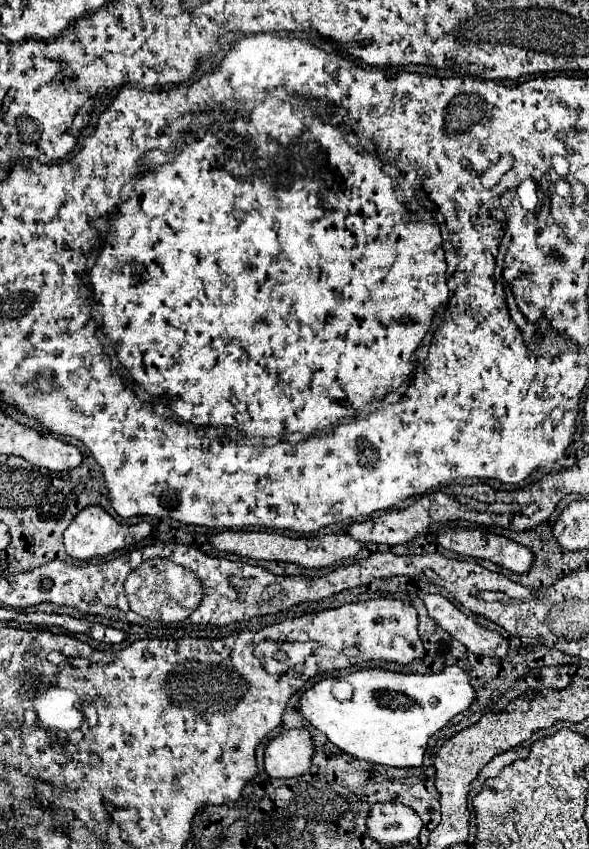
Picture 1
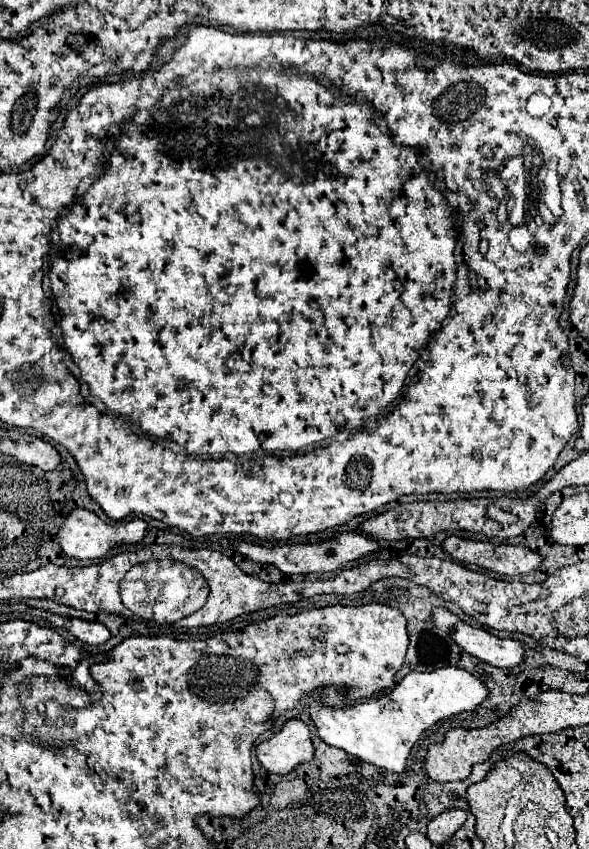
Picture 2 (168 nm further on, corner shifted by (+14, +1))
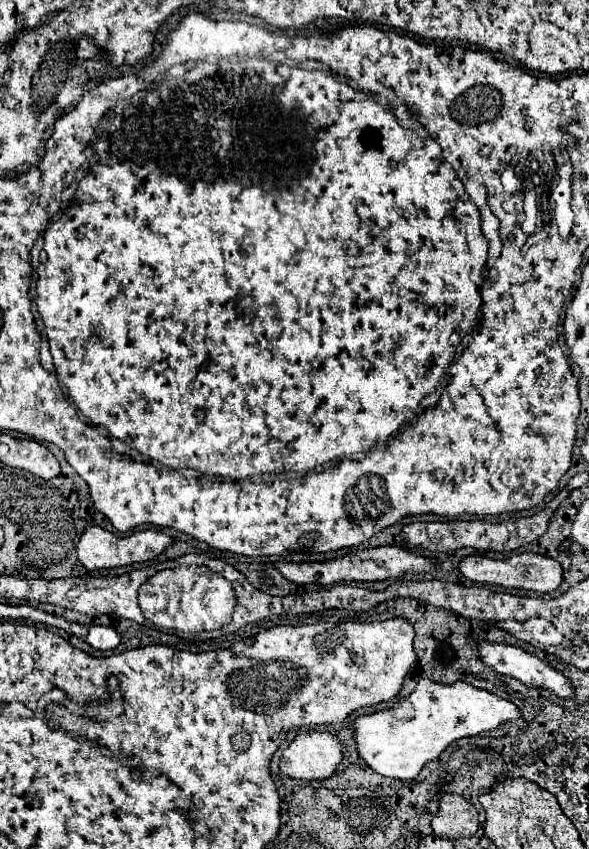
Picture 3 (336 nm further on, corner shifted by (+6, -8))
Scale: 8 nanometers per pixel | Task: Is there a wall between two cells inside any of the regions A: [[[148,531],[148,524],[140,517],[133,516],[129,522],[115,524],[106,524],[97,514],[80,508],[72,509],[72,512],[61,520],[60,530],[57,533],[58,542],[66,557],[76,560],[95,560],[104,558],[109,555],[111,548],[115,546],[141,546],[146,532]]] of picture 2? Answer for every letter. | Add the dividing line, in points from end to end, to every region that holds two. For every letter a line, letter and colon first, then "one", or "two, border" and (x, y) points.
A: one

